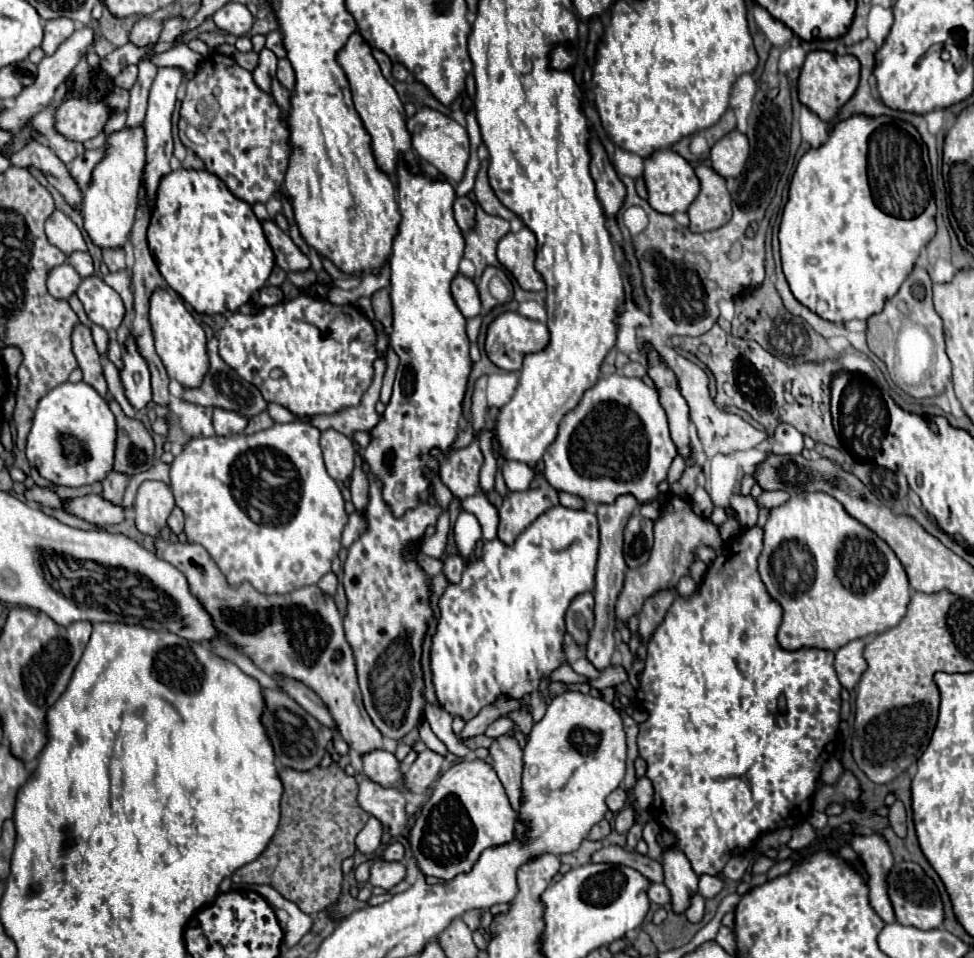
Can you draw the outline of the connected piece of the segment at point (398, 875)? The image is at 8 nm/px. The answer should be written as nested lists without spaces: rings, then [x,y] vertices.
[[[377,859],[371,867],[371,879],[369,883],[373,887],[383,887],[383,889],[391,889],[397,883],[401,883],[405,879],[405,865],[401,861],[397,863],[389,863],[383,859]]]

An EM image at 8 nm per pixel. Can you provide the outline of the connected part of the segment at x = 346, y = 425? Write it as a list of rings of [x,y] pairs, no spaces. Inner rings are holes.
[[[377,357],[375,359],[375,379],[373,379],[371,387],[365,391],[365,395],[361,397],[361,403],[357,407],[345,407],[331,415],[315,415],[311,419],[311,423],[319,431],[327,431],[333,427],[335,431],[339,431],[347,437],[353,437],[357,431],[371,431],[371,427],[375,427],[379,423],[375,405],[379,401],[383,373],[385,373],[385,357]]]

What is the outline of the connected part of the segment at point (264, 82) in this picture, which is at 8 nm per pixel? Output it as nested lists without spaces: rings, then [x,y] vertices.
[[[263,49],[259,53],[259,67],[253,71],[253,79],[255,83],[263,89],[263,91],[271,91],[271,79],[275,77],[275,69],[277,69],[277,57],[271,49]]]

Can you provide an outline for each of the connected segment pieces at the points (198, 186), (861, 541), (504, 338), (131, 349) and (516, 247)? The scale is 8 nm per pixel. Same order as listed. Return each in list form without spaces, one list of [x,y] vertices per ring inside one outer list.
[[[181,167],[161,177],[147,229],[147,243],[167,285],[175,289],[197,313],[205,315],[239,311],[239,307],[249,303],[249,299],[265,285],[275,265],[273,251],[251,205],[237,199],[217,175],[205,169],[197,171]]]
[[[823,491],[791,495],[785,505],[771,509],[763,529],[765,545],[759,557],[759,573],[771,597],[783,607],[783,623],[777,633],[783,649],[819,647],[835,651],[853,639],[863,639],[869,633],[883,633],[905,617],[909,581],[903,565],[891,547],[869,527],[851,517],[835,497]]]
[[[505,311],[501,315],[497,315],[489,327],[487,327],[487,339],[485,339],[485,353],[487,357],[505,371],[519,371],[523,357],[527,353],[535,353],[541,351],[545,345],[549,343],[549,331],[547,325],[543,325],[541,321],[533,321],[527,319],[515,311]]]
[[[133,337],[127,339],[127,351],[123,353],[123,363],[125,367],[121,371],[121,383],[125,395],[135,409],[145,409],[145,405],[151,401],[151,375],[145,359],[137,351]]]
[[[523,227],[517,233],[509,233],[497,245],[497,259],[499,263],[515,277],[515,281],[525,291],[543,291],[545,281],[535,271],[535,249],[537,239],[535,235]]]

